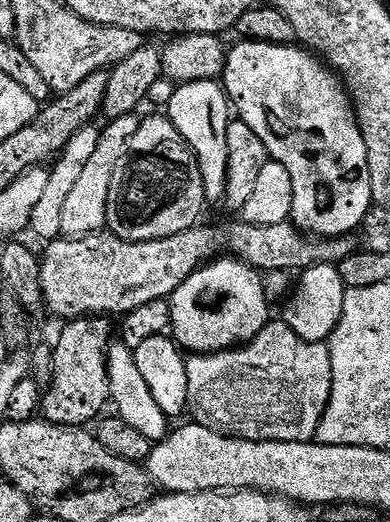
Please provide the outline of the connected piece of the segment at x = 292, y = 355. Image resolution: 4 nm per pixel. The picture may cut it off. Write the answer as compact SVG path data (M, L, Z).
M270 321L265 328L258 333L251 342L240 347L231 347L228 351L215 351L212 353L193 353L185 360L187 371L187 397L188 414L192 422L201 423L207 429L218 431L220 435L229 435L232 439L246 439L247 441L291 441L292 443L307 443L316 440L319 421L329 404L331 397L331 385L333 384L333 374L331 373L331 353L328 342L312 343L299 337L295 329L291 329L284 321Z

